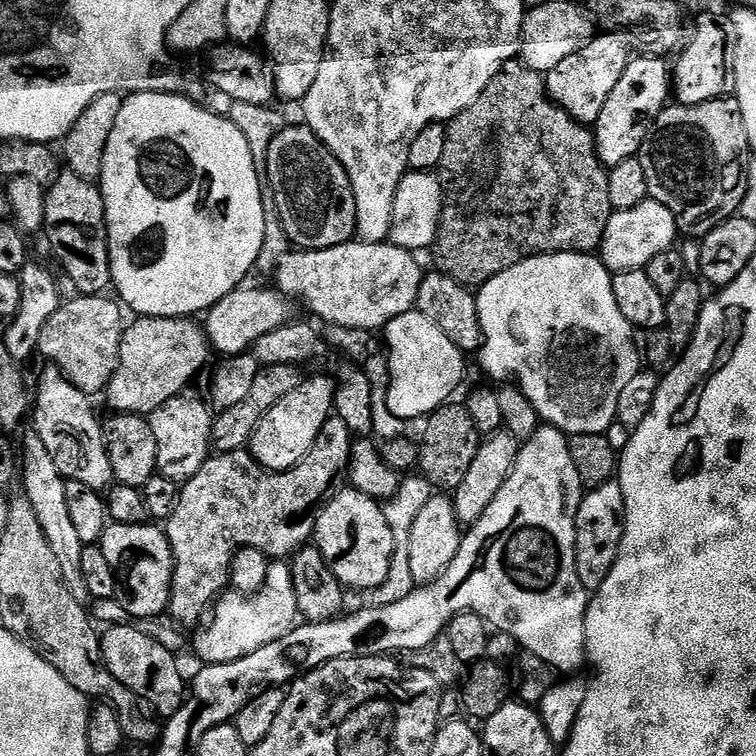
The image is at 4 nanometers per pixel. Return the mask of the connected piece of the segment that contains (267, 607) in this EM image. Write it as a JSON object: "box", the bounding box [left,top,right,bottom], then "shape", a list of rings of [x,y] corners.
{"box":[195,562,298,664],"shape":[[[272,562],[269,563],[265,584],[259,592],[244,595],[228,590],[221,595],[211,609],[206,623],[195,633],[196,652],[204,664],[234,662],[238,658],[246,658],[246,654],[254,654],[254,650],[270,642],[278,642],[278,638],[296,627],[297,623],[298,598],[294,598],[291,563]]]}

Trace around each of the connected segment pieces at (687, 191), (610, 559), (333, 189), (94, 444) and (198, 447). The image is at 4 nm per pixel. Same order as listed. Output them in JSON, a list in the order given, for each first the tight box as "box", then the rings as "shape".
[{"box":[638,98,750,237],"shape":[[[735,98],[711,100],[698,106],[673,103],[665,107],[649,128],[638,158],[646,174],[649,197],[662,202],[662,206],[674,214],[676,231],[681,237],[706,237],[710,230],[722,226],[722,222],[739,213],[742,200],[746,197],[750,149],[746,138],[746,122],[742,122],[742,110]]]},{"box":[576,482,626,594],"shape":[[[609,482],[601,488],[593,488],[585,495],[578,506],[576,515],[576,569],[578,582],[591,594],[597,592],[606,582],[610,570],[614,570],[614,562],[618,558],[618,550],[622,546],[624,533],[624,515],[626,502],[622,498],[619,483]]]},{"box":[268,123,356,252],"shape":[[[303,123],[286,126],[270,142],[268,170],[284,233],[297,249],[317,252],[349,243],[356,236],[356,203],[350,178],[327,146]]]},{"box":[34,362,112,493],"shape":[[[48,362],[43,365],[45,368],[40,372],[40,381],[34,384],[34,420],[36,416],[36,425],[34,431],[38,438],[42,438],[44,446],[50,450],[50,455],[54,458],[54,463],[60,471],[60,475],[65,480],[74,482],[83,482],[90,486],[90,490],[103,493],[112,487],[112,467],[110,466],[110,454],[108,453],[108,444],[104,440],[104,424],[102,420],[96,417],[96,412],[92,409],[89,393],[78,390],[61,374],[57,365]]]},{"box":[150,390,214,482],"shape":[[[185,390],[170,398],[158,410],[153,412],[150,423],[154,430],[154,442],[158,442],[158,462],[156,471],[159,475],[177,482],[194,478],[198,470],[207,462],[212,446],[212,422],[214,413],[208,407],[208,401],[193,390]]]}]

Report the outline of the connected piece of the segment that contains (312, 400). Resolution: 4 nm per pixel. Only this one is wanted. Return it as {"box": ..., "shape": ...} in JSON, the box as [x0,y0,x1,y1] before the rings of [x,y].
{"box":[250,375,336,472],"shape":[[[330,375],[328,376],[312,376],[301,379],[298,386],[294,386],[294,390],[290,390],[290,394],[286,394],[286,398],[282,398],[282,402],[278,402],[271,410],[262,418],[262,422],[256,428],[256,432],[252,435],[250,441],[250,451],[256,461],[268,469],[270,472],[288,472],[291,468],[296,468],[298,462],[302,462],[302,458],[306,458],[306,454],[314,446],[314,442],[320,436],[322,426],[328,417],[333,415],[333,400],[335,398],[336,380]]]}

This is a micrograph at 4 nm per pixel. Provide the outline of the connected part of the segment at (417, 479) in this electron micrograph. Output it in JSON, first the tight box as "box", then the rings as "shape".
{"box":[344,474,434,609],"shape":[[[412,474],[405,477],[399,486],[396,494],[383,503],[384,513],[386,514],[386,522],[390,525],[391,534],[394,535],[394,556],[390,562],[390,571],[386,576],[386,581],[378,589],[370,591],[358,591],[356,589],[345,591],[344,604],[348,608],[366,608],[372,609],[378,606],[388,606],[393,602],[400,602],[404,598],[408,598],[414,588],[417,587],[411,573],[410,565],[410,533],[414,526],[414,521],[418,518],[419,511],[433,496],[434,489],[431,483],[423,476]]]}

